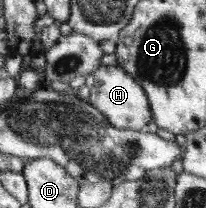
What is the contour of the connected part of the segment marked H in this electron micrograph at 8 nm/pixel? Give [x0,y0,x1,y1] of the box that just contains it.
[88,65,153,131]

